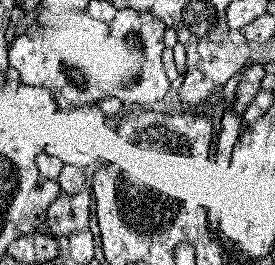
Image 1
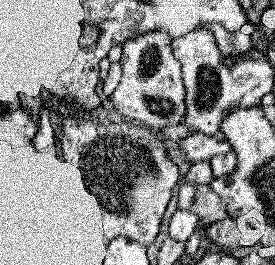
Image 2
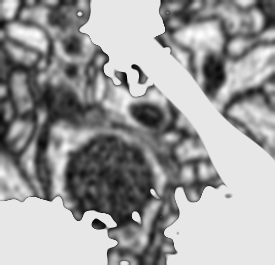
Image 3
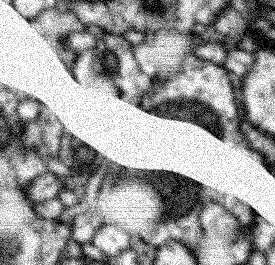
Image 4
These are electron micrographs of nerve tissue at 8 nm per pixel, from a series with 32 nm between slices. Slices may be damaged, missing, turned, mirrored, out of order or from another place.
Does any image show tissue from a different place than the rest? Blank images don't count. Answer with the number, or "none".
none

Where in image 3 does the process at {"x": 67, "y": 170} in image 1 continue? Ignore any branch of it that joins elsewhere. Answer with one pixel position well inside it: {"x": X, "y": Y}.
{"x": 188, "y": 177}

